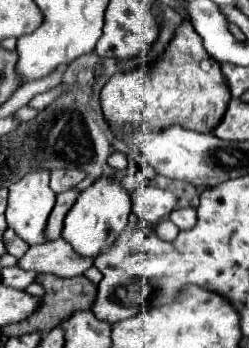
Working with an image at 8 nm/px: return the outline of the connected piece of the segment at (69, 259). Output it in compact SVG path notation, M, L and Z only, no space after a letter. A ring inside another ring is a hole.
M58 238L40 246L30 246L28 252L22 258L18 258L16 266L22 270L34 270L38 274L72 278L84 274L92 264L92 258L82 258L70 248L66 240Z

